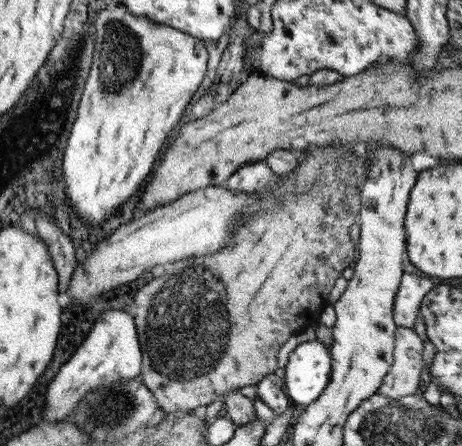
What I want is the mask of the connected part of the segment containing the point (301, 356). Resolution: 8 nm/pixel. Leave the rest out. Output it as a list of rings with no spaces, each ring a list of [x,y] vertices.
[[[315,337],[312,340],[299,343],[289,354],[287,363],[279,371],[283,379],[284,393],[291,403],[307,406],[314,402],[322,389],[327,386],[331,372],[331,357],[329,349]]]

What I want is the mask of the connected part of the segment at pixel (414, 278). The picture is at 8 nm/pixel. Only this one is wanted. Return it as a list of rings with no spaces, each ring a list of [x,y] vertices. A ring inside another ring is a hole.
[[[402,273],[392,304],[392,320],[396,326],[412,328],[421,299],[431,290],[432,286],[432,281],[427,280],[426,277]]]

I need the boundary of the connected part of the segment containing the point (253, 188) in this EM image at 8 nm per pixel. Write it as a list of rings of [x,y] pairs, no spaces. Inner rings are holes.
[[[265,161],[242,164],[225,182],[228,190],[240,193],[261,192],[275,177]]]

